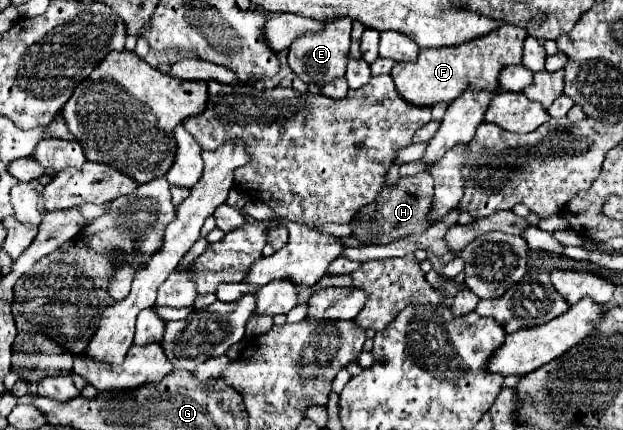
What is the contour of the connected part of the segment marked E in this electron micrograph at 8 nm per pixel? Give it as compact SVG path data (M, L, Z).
M340 16L338 20L324 20L320 24L322 24L320 32L304 32L288 48L288 64L296 72L296 76L300 76L306 84L314 82L318 86L330 82L336 76L344 76L346 56L350 50L352 20L348 16Z

